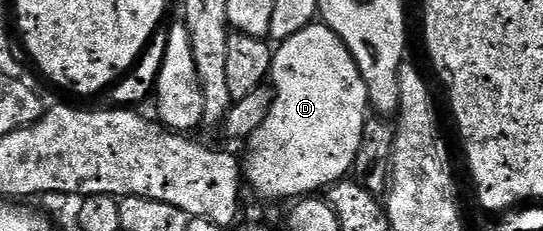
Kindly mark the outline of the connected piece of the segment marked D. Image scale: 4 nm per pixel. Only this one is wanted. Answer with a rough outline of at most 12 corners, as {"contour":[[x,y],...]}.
{"contour":[[323,22],[280,41],[248,187],[292,201],[346,179],[371,105]]}

